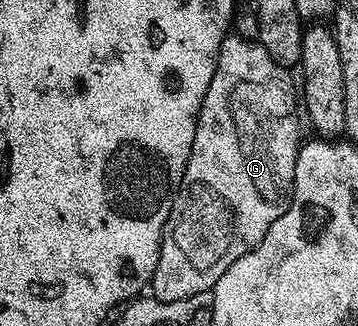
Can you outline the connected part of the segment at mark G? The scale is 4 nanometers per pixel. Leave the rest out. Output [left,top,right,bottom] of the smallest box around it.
[151,35,303,301]

